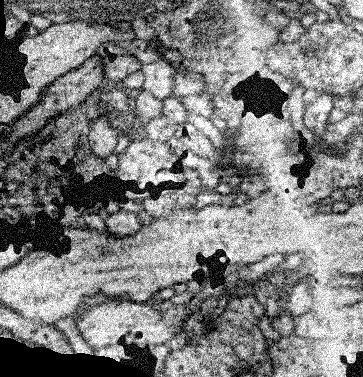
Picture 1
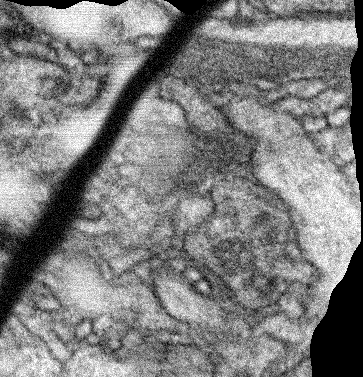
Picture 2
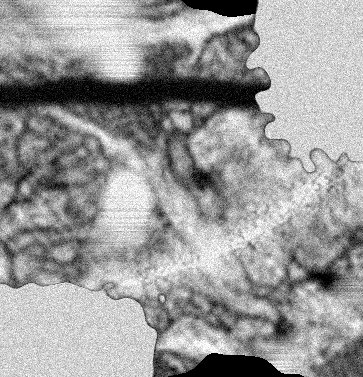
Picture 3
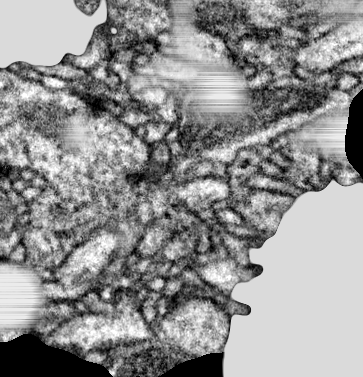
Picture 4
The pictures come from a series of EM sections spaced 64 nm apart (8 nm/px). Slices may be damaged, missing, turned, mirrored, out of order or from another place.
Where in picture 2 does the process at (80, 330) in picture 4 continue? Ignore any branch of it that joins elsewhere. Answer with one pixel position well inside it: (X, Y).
(89, 365)

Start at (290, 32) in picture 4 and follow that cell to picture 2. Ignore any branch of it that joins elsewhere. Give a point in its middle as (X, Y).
(300, 88)

